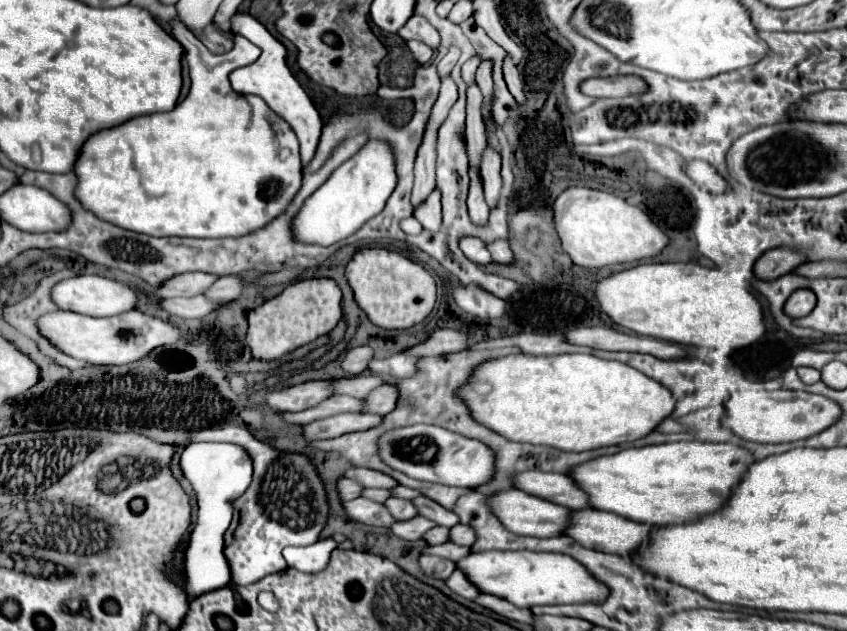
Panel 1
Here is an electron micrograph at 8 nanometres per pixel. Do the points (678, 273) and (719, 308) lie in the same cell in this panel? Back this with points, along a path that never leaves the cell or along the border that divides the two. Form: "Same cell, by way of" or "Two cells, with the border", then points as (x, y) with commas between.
Same cell, by way of (710, 296)

